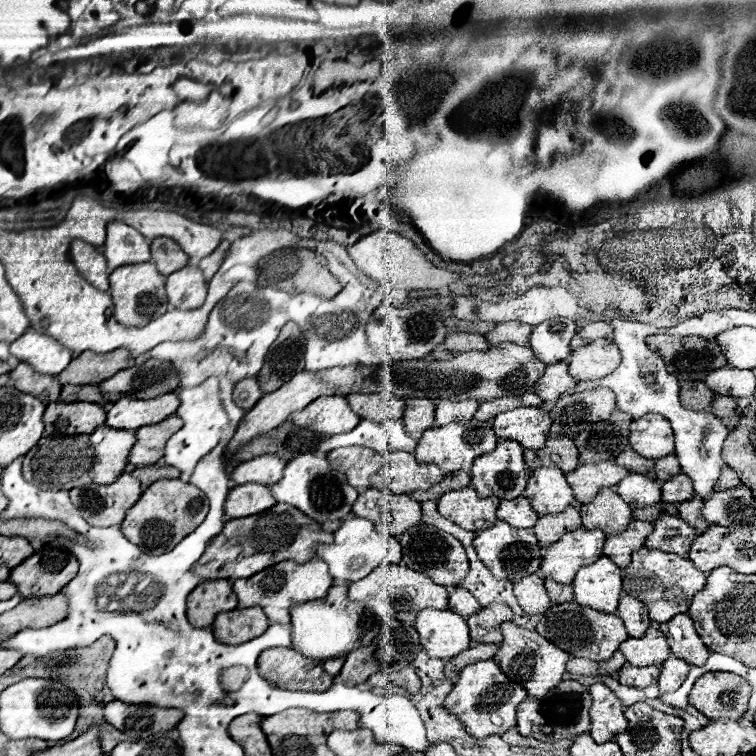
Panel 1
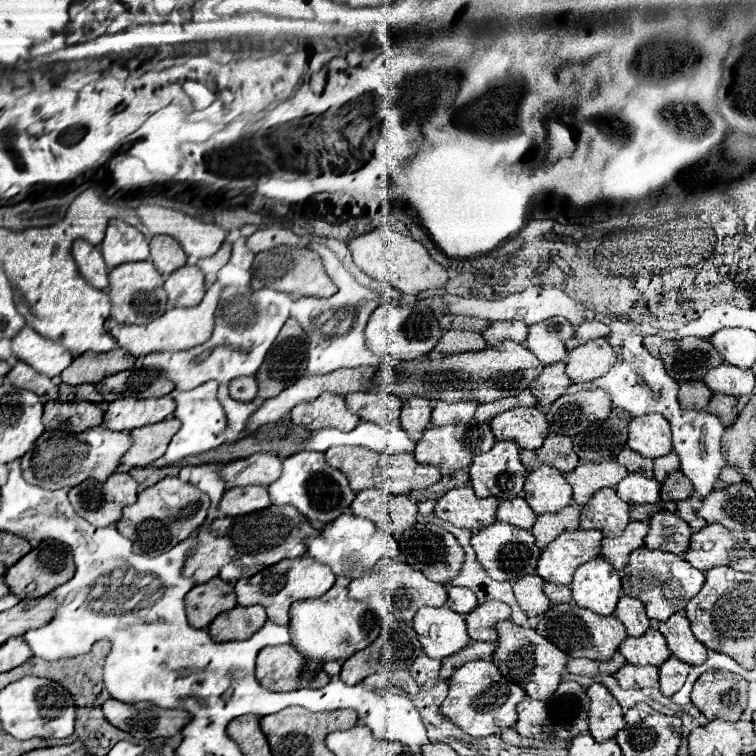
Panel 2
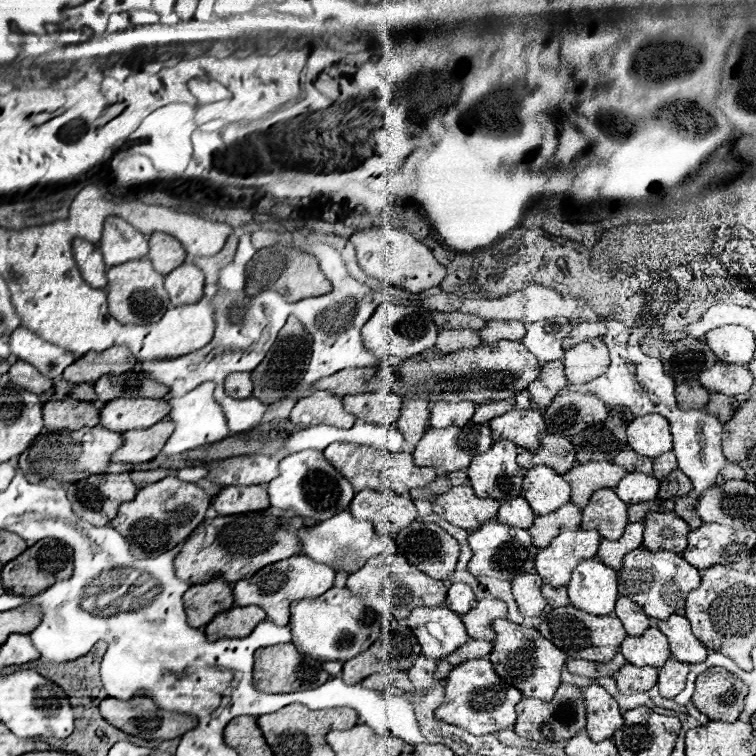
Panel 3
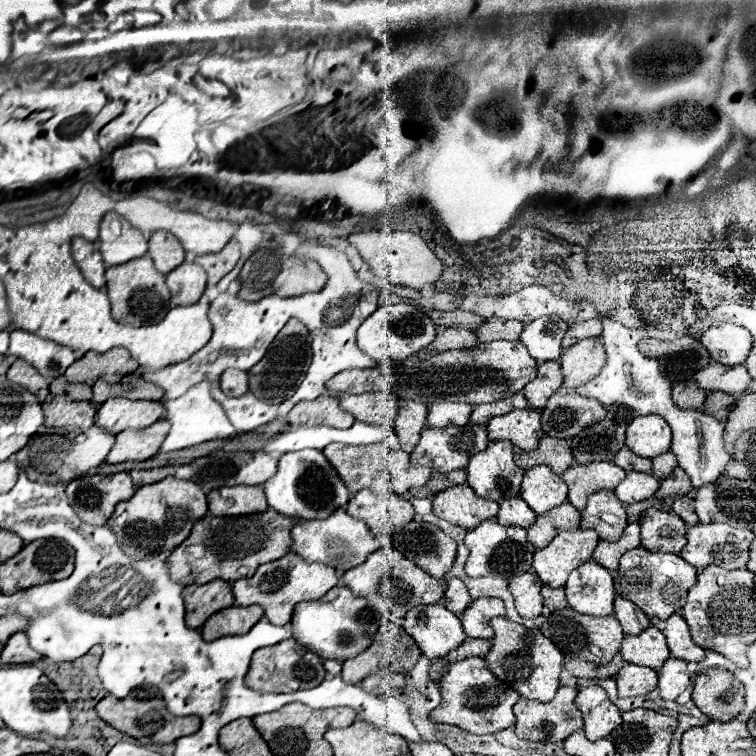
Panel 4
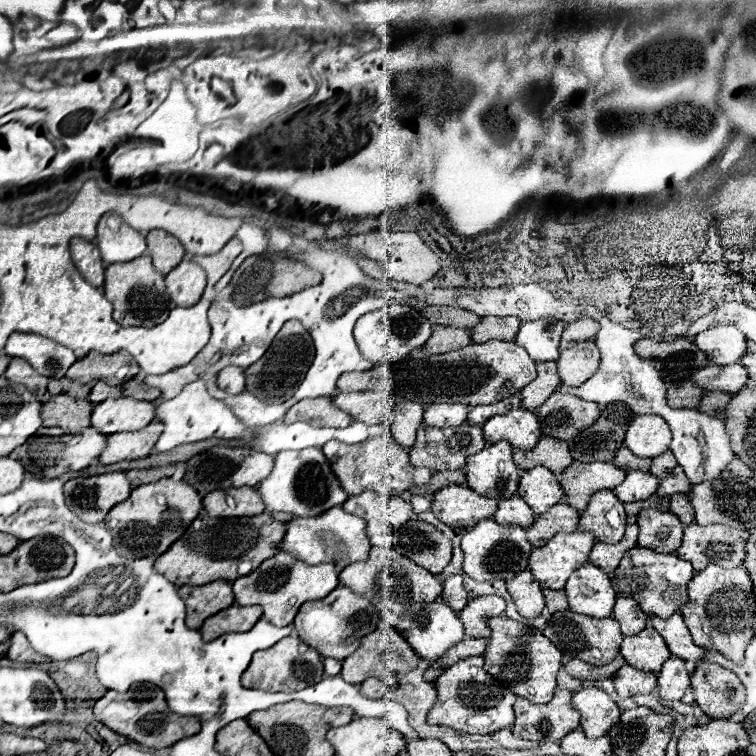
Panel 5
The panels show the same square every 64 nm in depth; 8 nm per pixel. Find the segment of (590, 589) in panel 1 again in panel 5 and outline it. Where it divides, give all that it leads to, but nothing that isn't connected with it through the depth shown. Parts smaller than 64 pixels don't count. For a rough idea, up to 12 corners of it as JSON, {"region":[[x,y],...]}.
{"region":[[586,562],[564,586],[572,612],[612,616],[616,594]]}

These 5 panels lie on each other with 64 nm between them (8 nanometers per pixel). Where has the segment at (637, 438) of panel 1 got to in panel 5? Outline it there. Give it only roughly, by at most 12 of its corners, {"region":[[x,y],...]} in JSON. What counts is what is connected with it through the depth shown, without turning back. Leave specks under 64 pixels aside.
{"region":[[656,414],[632,420],[624,444],[640,458],[668,450],[668,424]]}

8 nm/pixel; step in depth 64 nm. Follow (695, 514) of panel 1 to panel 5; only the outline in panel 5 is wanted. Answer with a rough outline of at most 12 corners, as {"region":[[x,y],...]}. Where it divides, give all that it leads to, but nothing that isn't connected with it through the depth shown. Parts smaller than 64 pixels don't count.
{"region":[[688,494],[670,500],[674,512],[684,524],[696,520]]}

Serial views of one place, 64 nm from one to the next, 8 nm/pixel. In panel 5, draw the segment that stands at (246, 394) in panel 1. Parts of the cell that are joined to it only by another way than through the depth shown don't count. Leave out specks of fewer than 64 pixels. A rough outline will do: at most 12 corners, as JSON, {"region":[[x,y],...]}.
{"region":[[228,366],[218,374],[218,386],[228,394],[246,390],[244,370]]}

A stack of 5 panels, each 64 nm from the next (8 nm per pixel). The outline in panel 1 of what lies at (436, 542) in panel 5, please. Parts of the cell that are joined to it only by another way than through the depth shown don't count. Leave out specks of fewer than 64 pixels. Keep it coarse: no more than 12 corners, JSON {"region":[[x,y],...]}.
{"region":[[434,526],[406,530],[402,562],[440,586],[468,574],[464,546]]}

